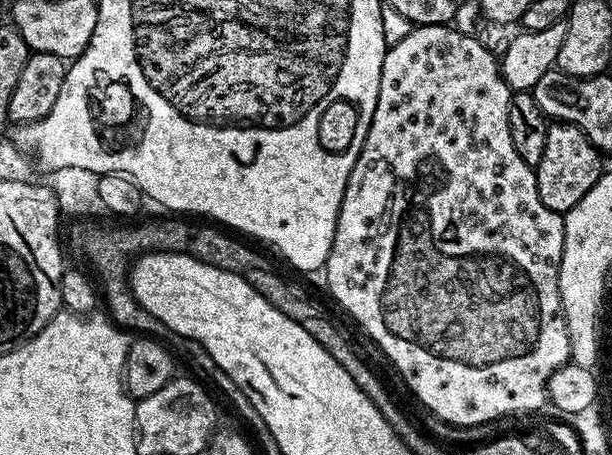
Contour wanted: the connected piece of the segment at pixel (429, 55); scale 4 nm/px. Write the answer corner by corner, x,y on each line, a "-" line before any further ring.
428,23
425,25
414,25
411,31
402,41
387,46
384,65
380,73
380,93
376,113
372,113
370,128
366,134
364,145
356,157
356,165
352,165
352,173
348,177
348,185
344,189
342,204
338,210
336,221
336,233
332,237
332,249
326,258
324,276
326,283
330,286
330,295
370,334
370,339
394,362
396,370
402,374
402,379
414,390
414,395
435,415
446,423
455,423
458,427
478,427
481,423
490,423
493,419
502,419
505,415
514,415
517,411
538,411
542,406
547,406
547,383
554,371
571,362
570,338
566,328
566,318
562,312
562,298
560,297
560,285
558,284
558,270
562,260
564,249
564,225
565,218
559,212
548,209
544,201
540,201
540,189
538,188
538,177
535,168
530,167
516,153
516,145
512,145
512,133
508,129
508,109
510,108
510,96
512,92
502,76
500,59
497,54
493,55
484,44
462,31
457,31
454,25
443,25
440,23

